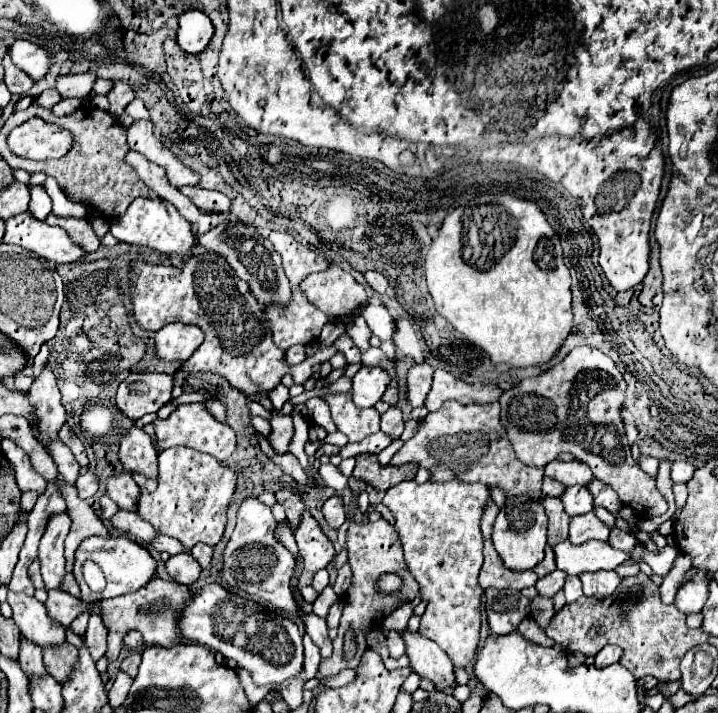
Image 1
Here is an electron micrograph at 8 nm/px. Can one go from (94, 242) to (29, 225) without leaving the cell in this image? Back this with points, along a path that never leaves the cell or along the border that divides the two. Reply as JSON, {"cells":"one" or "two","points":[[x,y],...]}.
{"cells":"two","points":[[46,220],[46,223],[63,227],[66,230],[66,233],[70,236],[70,239],[77,246],[80,246],[85,251],[86,254]]}

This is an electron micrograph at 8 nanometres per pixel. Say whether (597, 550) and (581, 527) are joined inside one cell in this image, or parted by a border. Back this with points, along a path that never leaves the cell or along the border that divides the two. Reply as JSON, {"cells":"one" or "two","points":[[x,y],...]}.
{"cells":"two","points":[[568,538],[570,540],[570,543],[573,543],[574,545],[581,545],[582,543],[585,543],[589,540],[607,541]]}

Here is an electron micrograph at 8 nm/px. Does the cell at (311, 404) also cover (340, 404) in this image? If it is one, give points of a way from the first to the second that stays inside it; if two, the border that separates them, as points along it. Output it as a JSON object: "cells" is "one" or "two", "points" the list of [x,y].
{"cells":"two","points":[[323,396],[326,403],[330,406],[331,416],[338,431]]}

